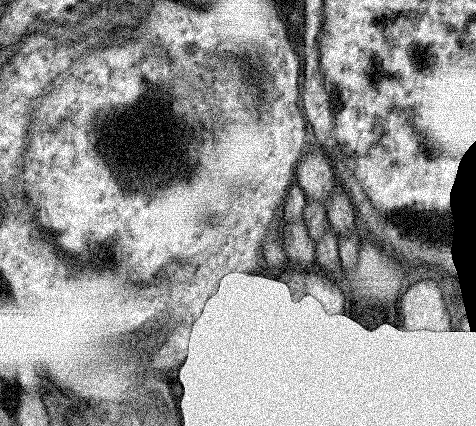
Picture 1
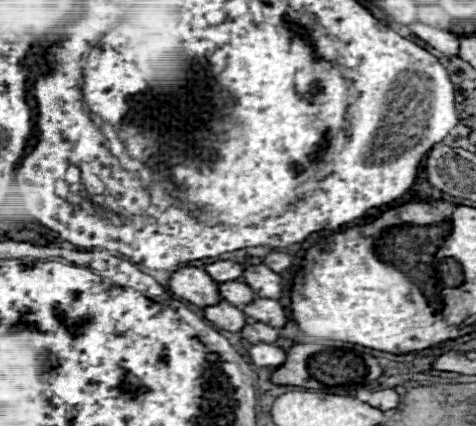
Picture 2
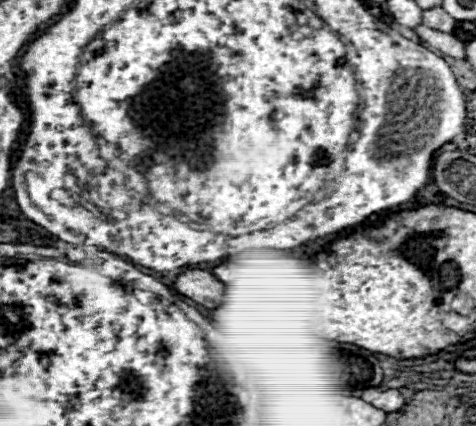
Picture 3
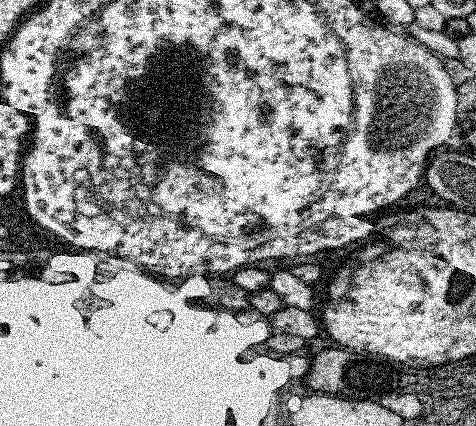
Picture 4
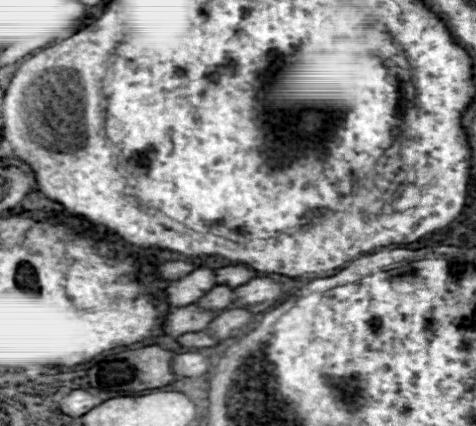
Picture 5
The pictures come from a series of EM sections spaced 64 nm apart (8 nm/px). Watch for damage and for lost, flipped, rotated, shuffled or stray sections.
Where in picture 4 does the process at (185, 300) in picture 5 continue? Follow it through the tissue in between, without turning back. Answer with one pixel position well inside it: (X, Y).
(293, 294)

